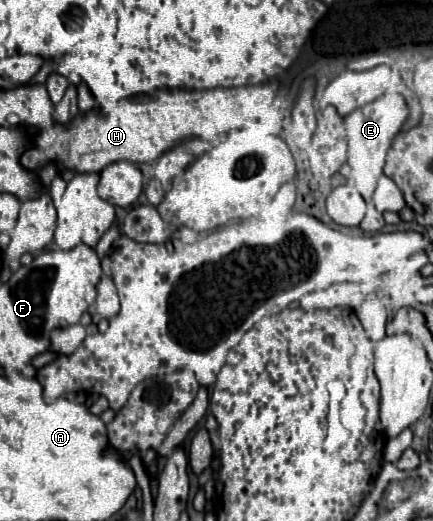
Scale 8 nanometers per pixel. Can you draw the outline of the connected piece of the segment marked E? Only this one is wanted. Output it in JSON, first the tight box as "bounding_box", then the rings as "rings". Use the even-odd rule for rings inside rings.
{"bounding_box":[345,94,407,202],"rings":[[[383,94],[381,98],[353,110],[345,116],[347,128],[347,162],[351,166],[351,176],[361,192],[361,196],[369,202],[373,198],[373,190],[377,186],[377,178],[383,174],[385,152],[391,146],[391,140],[401,130],[403,120],[407,118],[407,104],[397,94]]]}

